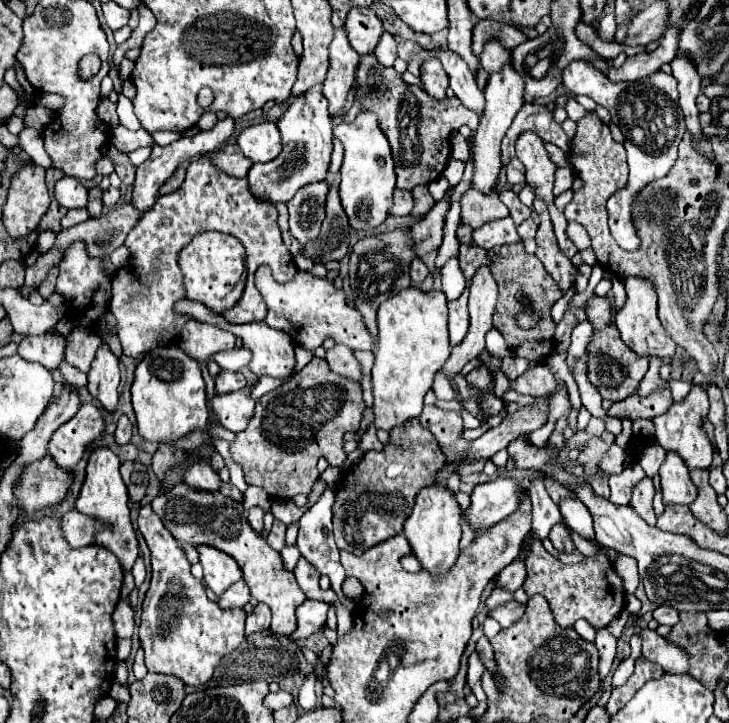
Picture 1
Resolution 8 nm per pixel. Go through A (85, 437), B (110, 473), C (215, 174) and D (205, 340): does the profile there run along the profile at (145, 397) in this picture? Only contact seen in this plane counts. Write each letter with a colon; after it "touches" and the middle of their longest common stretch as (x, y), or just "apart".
A: apart
B: apart
C: touches (160, 346)
D: touches (187, 353)

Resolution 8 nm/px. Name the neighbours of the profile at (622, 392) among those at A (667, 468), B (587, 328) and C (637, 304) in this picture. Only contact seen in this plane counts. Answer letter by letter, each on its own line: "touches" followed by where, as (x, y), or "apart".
A: apart
B: touches (591, 337)
C: touches (625, 343)

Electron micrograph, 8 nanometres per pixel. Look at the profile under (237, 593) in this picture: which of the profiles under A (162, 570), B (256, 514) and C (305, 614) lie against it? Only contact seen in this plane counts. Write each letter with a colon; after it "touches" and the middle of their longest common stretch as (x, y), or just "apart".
A: touches (227, 608)
B: apart
C: apart

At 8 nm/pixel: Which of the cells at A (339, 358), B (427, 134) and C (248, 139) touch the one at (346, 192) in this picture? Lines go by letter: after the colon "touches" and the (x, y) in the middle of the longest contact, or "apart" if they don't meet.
A: apart
B: touches (387, 140)
C: apart

